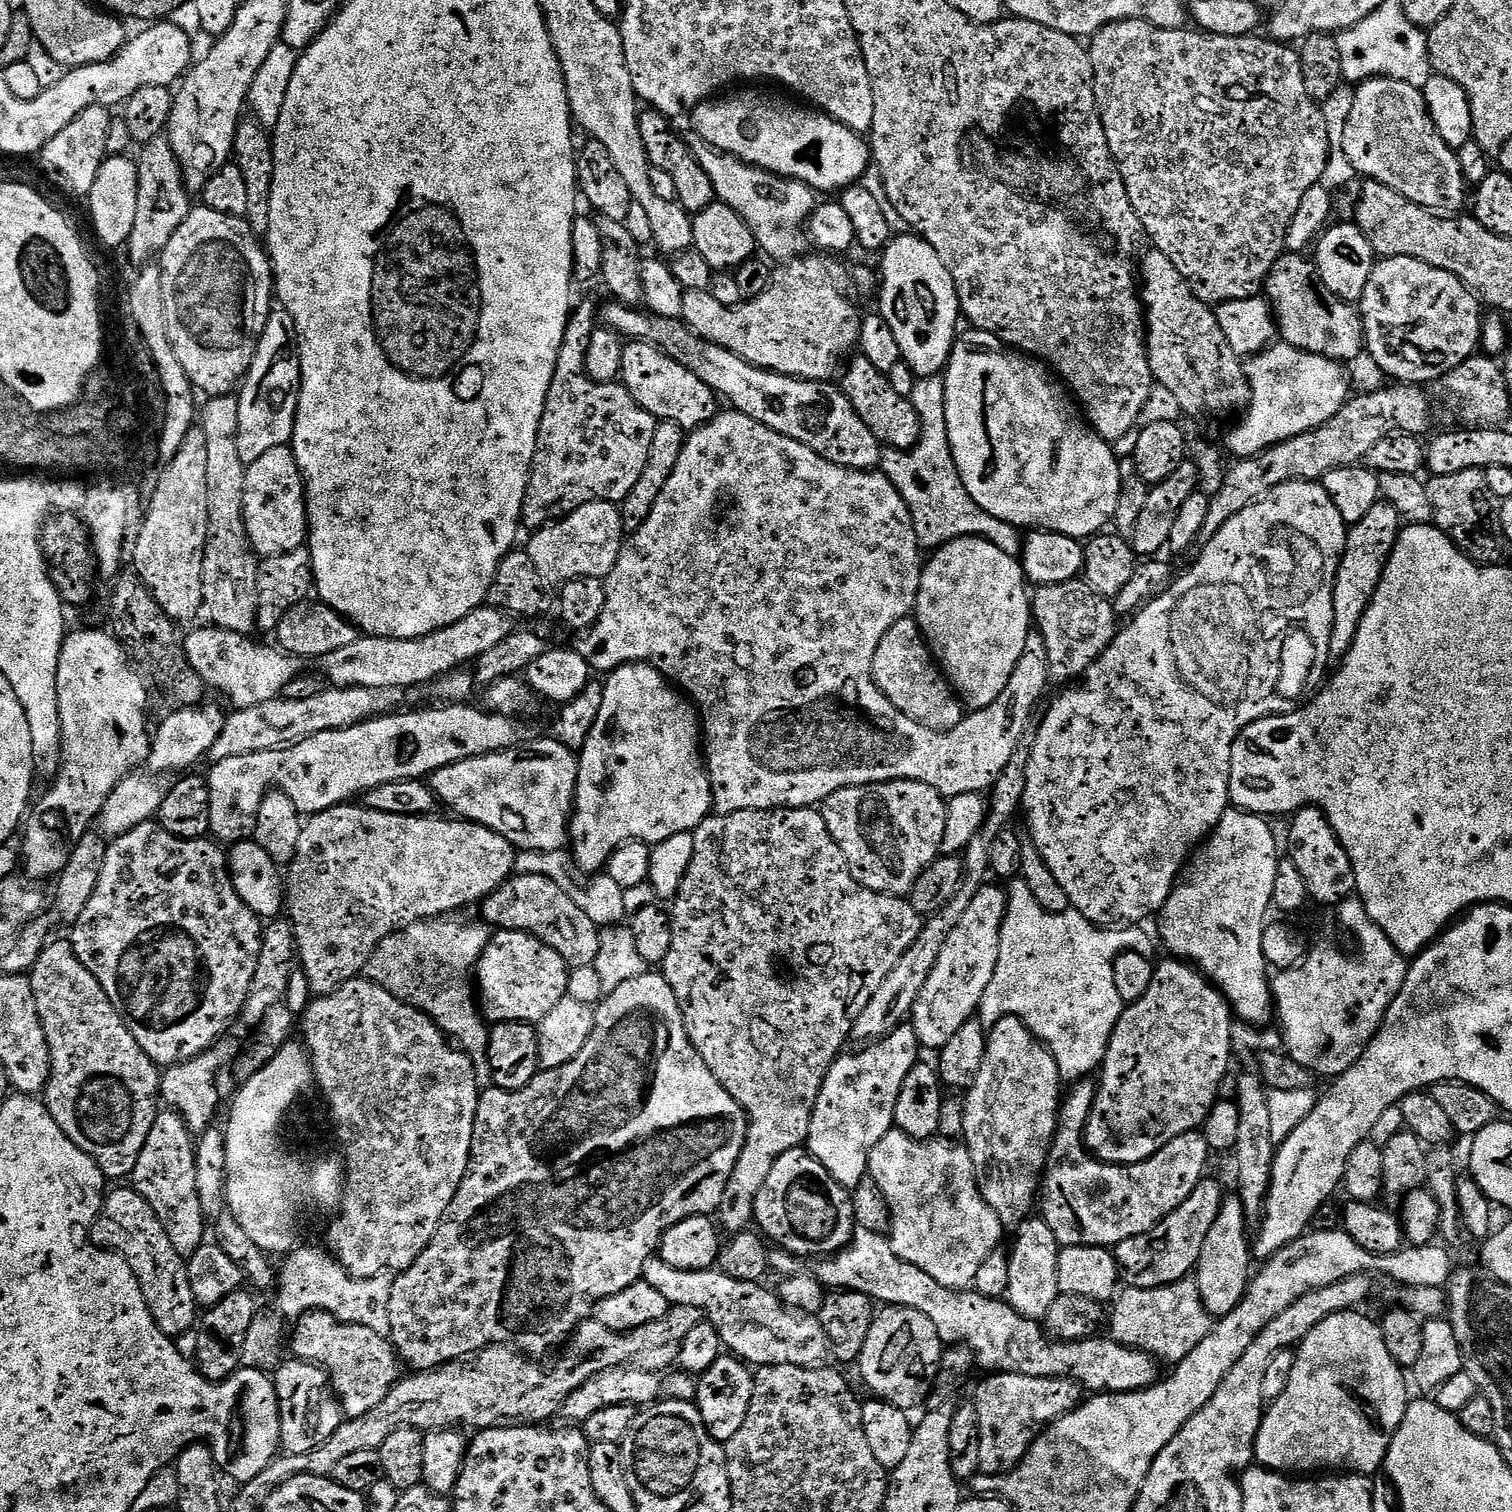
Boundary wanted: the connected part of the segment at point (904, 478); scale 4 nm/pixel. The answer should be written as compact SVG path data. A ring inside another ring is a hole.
M941 375L917 379L909 396L920 422L919 442L913 448L883 447L880 453L881 471L888 476L911 510L912 525L921 549L945 547L960 537L980 536L998 546L1004 554L1019 557L1023 551L1021 529L986 514L962 486L957 464L950 450L946 431L945 382Z

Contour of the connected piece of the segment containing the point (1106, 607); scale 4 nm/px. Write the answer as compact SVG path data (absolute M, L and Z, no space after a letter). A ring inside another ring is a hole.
M1083 579L1039 585L1031 593L1030 603L1035 631L1044 639L1048 674L1053 681L1079 681L1116 637L1118 615L1113 608L1113 601L1100 596Z

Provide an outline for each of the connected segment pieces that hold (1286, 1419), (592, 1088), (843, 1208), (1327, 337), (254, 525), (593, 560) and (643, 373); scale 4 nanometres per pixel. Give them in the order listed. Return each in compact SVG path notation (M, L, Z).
M1349 1310L1334 1313L1326 1317L1324 1321L1318 1323L1310 1330L1309 1334L1295 1349L1294 1366L1290 1372L1289 1385L1281 1396L1267 1405L1266 1411L1261 1418L1261 1426L1257 1432L1255 1446L1255 1463L1261 1468L1268 1468L1271 1472L1281 1474L1316 1474L1319 1468L1328 1468L1324 1470L1343 1470L1348 1474L1359 1474L1361 1476L1371 1477L1372 1472L1379 1473L1384 1467L1384 1459L1390 1450L1390 1442L1402 1422L1410 1403L1409 1381L1406 1379L1405 1369L1396 1365L1394 1358L1390 1358L1390 1350L1386 1350L1386 1342L1382 1338L1382 1330L1379 1323L1368 1316L1363 1316L1360 1310Z
M649 970L642 973L638 978L630 978L630 982L622 982L622 986L611 989L605 996L608 997L606 997L600 1005L595 1005L592 1018L592 1033L586 1038L582 1050L578 1050L578 1054L573 1060L568 1060L557 1068L537 1071L534 1077L532 1077L532 1080L520 1089L508 1091L492 1086L488 1088L489 1092L481 1094L480 1101L476 1104L476 1116L474 1112L470 1120L468 1169L464 1171L464 1177L458 1186L458 1190L454 1194L450 1206L446 1206L444 1217L440 1220L440 1225L433 1230L426 1250L422 1250L420 1257L418 1257L406 1271L399 1273L399 1275L393 1279L396 1281L393 1282L392 1286L390 1284L386 1292L389 1332L387 1332L387 1335L390 1337L390 1343L397 1357L399 1357L403 1363L405 1360L405 1362L412 1367L410 1369L416 1372L426 1372L431 1368L439 1368L441 1364L447 1364L452 1360L463 1360L482 1351L484 1348L511 1345L513 1342L511 1342L508 1336L511 1336L513 1340L516 1338L520 1339L520 1343L516 1345L517 1349L521 1344L524 1344L524 1347L519 1350L521 1353L524 1353L527 1348L536 1348L536 1358L543 1357L545 1353L548 1352L548 1347L550 1347L551 1344L558 1343L557 1345L559 1345L561 1342L567 1341L568 1337L575 1332L576 1327L578 1327L581 1322L589 1319L590 1313L601 1300L610 1298L611 1295L618 1294L619 1291L626 1290L627 1287L630 1287L641 1279L642 1271L653 1255L654 1247L660 1242L661 1236L668 1228L674 1227L676 1223L682 1222L688 1216L711 1217L713 1213L719 1209L726 1182L734 1170L734 1166L738 1160L738 1154L744 1145L745 1134L748 1133L748 1117L745 1116L744 1109L741 1108L736 1099L715 1080L712 1076L712 1071L700 1061L700 1055L698 1055L695 1048L689 1044L688 1033L683 1028L680 1019L680 1008L676 1005L674 992L670 990L670 986L659 971Z
M803 1147L791 1148L772 1163L756 1195L752 1215L755 1227L772 1239L777 1249L796 1258L831 1256L848 1247L858 1228L849 1193Z
M1285 254L1274 262L1266 281L1266 299L1283 343L1299 352L1347 362L1365 351L1364 324L1349 301L1338 298L1322 282L1315 263L1304 254Z
M291 447L266 450L262 458L245 467L242 510L247 542L258 557L282 555L305 547L308 539L308 508L304 505L304 480Z
M595 500L578 506L573 512L535 529L529 536L532 537L526 545L528 557L548 586L563 586L584 578L605 578L617 562L626 539L620 509L610 500Z
M634 340L623 345L619 379L634 402L657 421L669 420L685 430L695 430L718 415L718 397L712 388L673 356L667 356L663 348L657 348L647 340Z

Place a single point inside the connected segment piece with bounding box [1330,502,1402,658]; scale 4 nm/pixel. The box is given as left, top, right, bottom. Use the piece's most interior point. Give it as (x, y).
(1371, 541)

